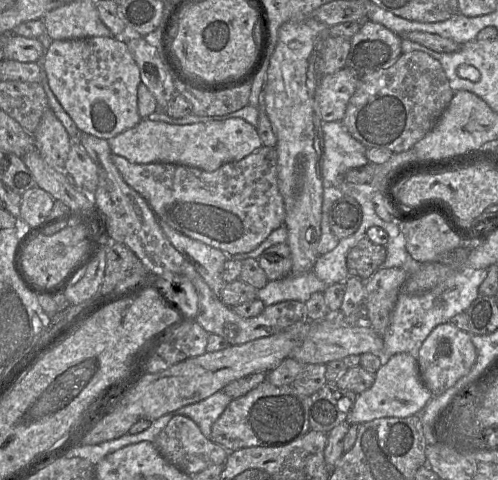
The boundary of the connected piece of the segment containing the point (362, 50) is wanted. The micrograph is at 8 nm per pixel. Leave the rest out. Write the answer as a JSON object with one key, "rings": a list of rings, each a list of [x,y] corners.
{"rings":[[[367,19],[350,42],[346,67],[358,78],[390,67],[402,54],[401,37]]]}

